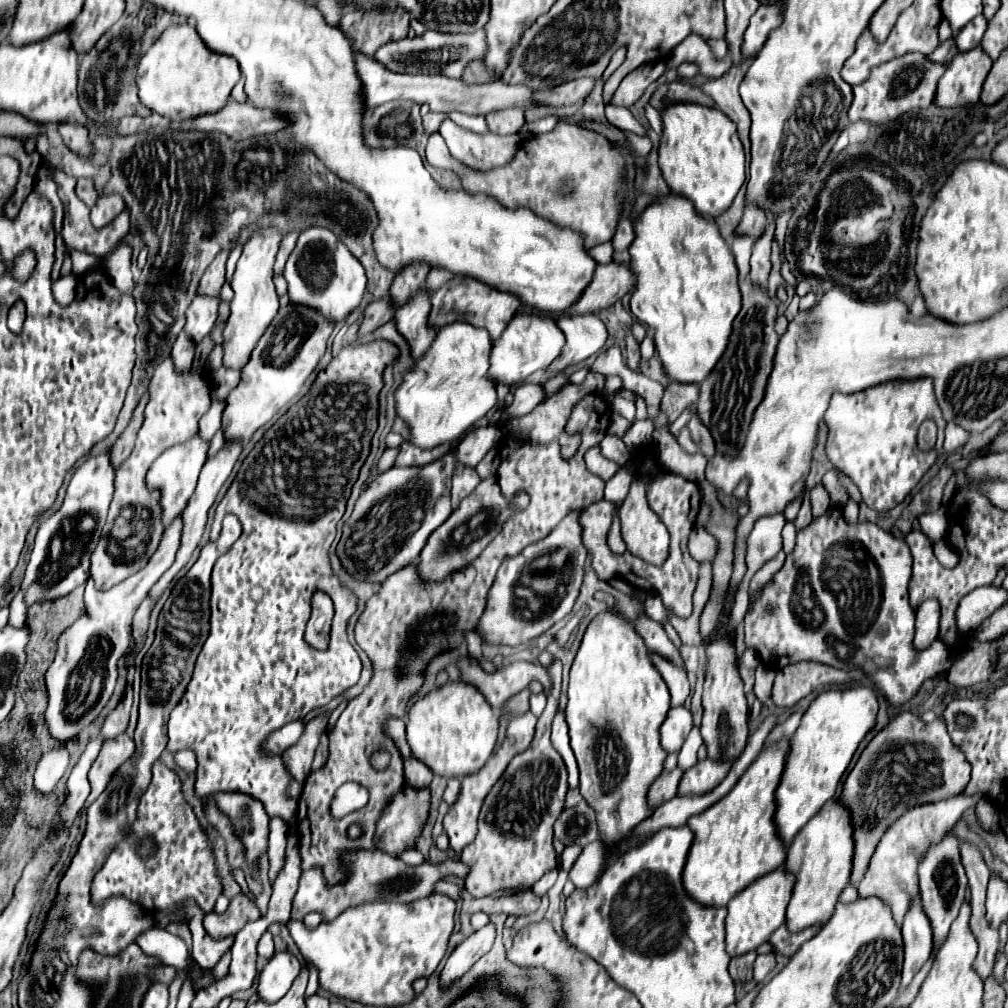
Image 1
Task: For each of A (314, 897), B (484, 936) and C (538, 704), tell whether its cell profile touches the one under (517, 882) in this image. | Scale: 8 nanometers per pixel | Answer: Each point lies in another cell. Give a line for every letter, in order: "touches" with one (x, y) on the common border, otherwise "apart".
A: touches (465, 865)
B: apart
C: touches (545, 706)

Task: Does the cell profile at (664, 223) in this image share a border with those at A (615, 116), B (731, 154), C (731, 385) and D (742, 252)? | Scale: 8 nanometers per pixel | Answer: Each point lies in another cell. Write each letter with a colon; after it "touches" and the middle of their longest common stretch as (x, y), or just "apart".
A: apart
B: touches (692, 203)
C: touches (730, 333)
D: touches (734, 260)

